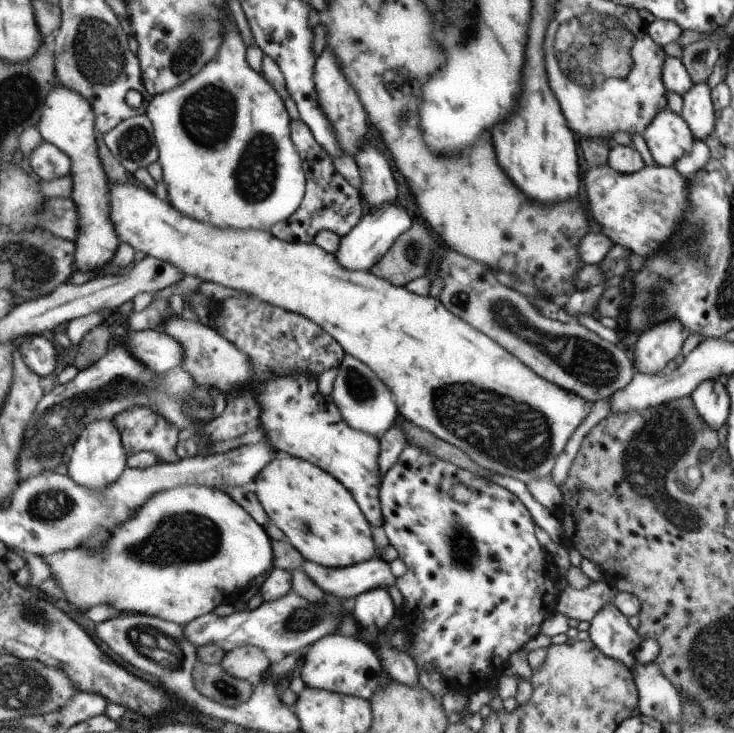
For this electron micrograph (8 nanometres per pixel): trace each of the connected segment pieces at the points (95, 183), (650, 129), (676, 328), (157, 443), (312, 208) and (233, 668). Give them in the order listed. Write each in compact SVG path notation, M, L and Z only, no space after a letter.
M56 80L53 90L45 102L42 117L37 127L43 138L48 143L54 144L62 152L66 152L71 158L72 166L72 192L71 197L77 204L77 210L81 214L81 234L77 238L77 266L81 270L101 270L111 262L111 256L115 256L119 248L119 238L115 234L115 228L109 218L109 176L103 168L97 140L100 135L97 129L97 118L91 108L91 104L75 90L61 84Z
M667 107L643 130L642 137L655 165L662 167L672 167L677 158L687 154L694 139L683 118Z
M677 318L643 330L632 340L633 352L629 354L635 372L655 375L666 370L665 364L680 353L681 344L687 335L688 332L683 330Z
M133 406L133 408L129 408L129 410L114 417L114 422L115 426L121 430L123 444L128 456L148 450L156 456L158 462L169 464L177 463L182 459L177 454L177 442L180 441L181 428L171 424L165 416L157 414L155 410L151 410L147 406Z
M300 119L291 120L291 142L297 150L305 178L303 200L290 219L275 224L270 231L275 232L274 235L281 240L293 243L312 243L313 237L319 230L329 230L339 237L347 235L347 232L353 230L353 226L357 226L359 218L361 218L359 192L355 188L351 188L339 176L339 172L335 172L331 158Z
M245 645L227 653L222 665L235 678L257 684L269 672L272 662L263 649Z

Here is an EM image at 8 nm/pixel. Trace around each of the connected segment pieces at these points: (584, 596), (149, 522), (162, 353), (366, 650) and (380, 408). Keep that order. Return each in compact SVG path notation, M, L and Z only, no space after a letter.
M602 579L591 581L585 588L579 590L565 586L559 593L558 610L568 619L589 620L595 616L599 608L612 602L616 592Z
M189 485L159 492L120 528L121 534L115 534L111 548L105 552L107 556L89 556L89 550L85 552L84 547L43 556L57 576L67 602L77 604L83 610L109 602L123 612L137 612L185 627L235 599L239 590L271 570L271 564L275 562L273 542L269 534L265 534L265 526L257 524L243 506L215 487Z
M157 329L129 332L129 352L149 370L163 374L180 368L185 358L181 342Z
M340 634L323 636L302 651L301 672L303 684L309 688L325 690L369 700L371 694L383 684L382 661L374 649L357 637Z
M344 353L337 367L337 376L331 383L332 389L329 395L339 410L343 422L349 428L355 428L359 432L367 432L371 436L378 437L394 425L395 418L399 414L390 389L362 361Z

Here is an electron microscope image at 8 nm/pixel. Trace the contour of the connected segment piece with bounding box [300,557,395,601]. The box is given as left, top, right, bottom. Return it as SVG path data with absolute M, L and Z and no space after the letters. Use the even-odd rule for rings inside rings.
M377 557L343 568L327 568L303 559L300 569L323 594L333 594L342 601L351 601L371 588L395 584L389 563Z

